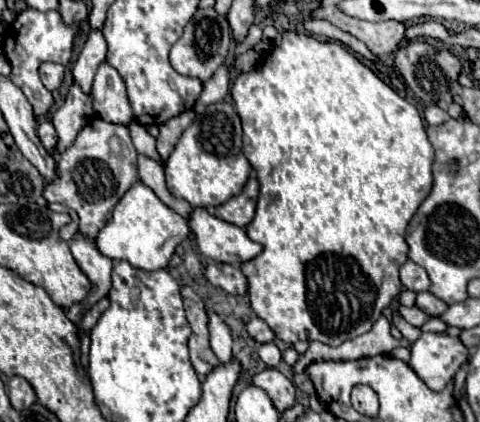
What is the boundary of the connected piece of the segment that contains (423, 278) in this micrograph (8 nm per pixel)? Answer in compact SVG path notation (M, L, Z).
M406 260L400 266L400 282L404 288L408 288L412 292L422 292L422 290L428 290L428 286L430 286L426 270L412 260Z

